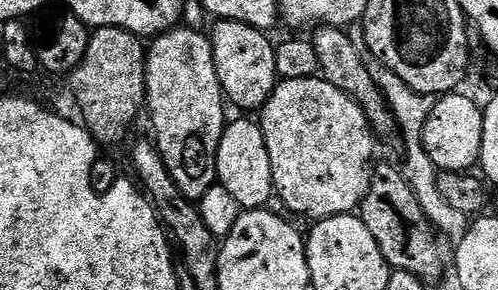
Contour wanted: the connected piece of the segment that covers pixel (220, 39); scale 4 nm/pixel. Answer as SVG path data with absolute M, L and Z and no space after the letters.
M224 18L214 23L216 26L209 30L211 51L215 57L215 67L219 82L228 103L240 106L240 111L258 111L269 100L275 91L279 73L275 59L274 41L266 38L260 27L252 26L250 22L235 22L232 18Z

